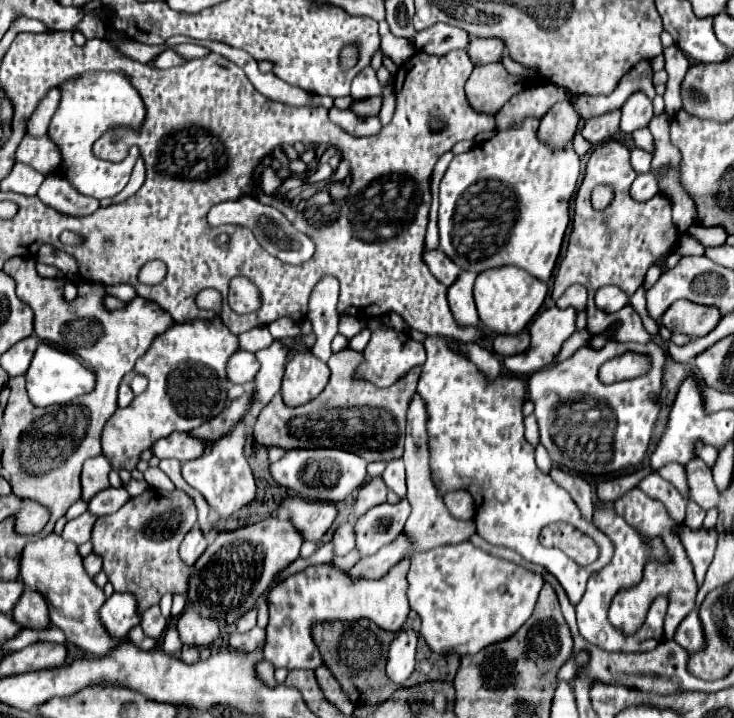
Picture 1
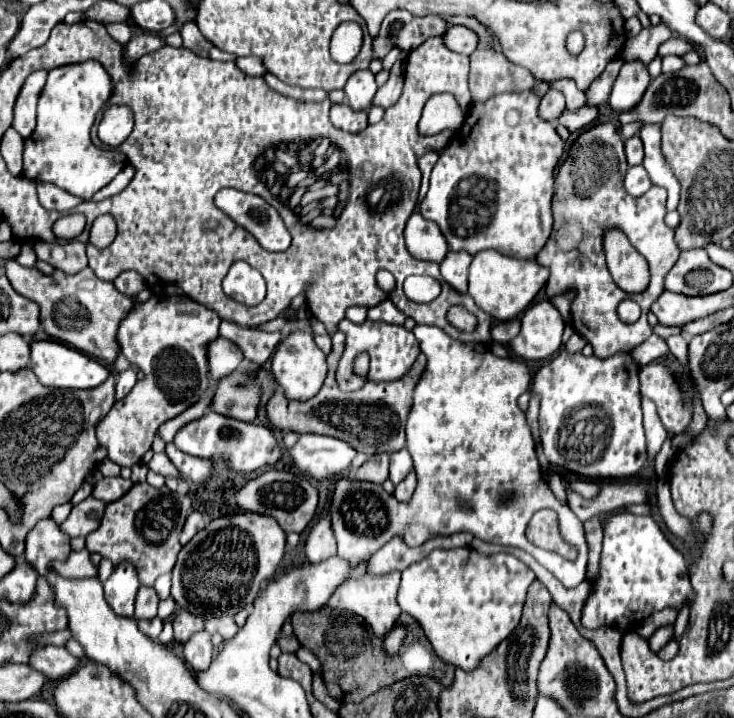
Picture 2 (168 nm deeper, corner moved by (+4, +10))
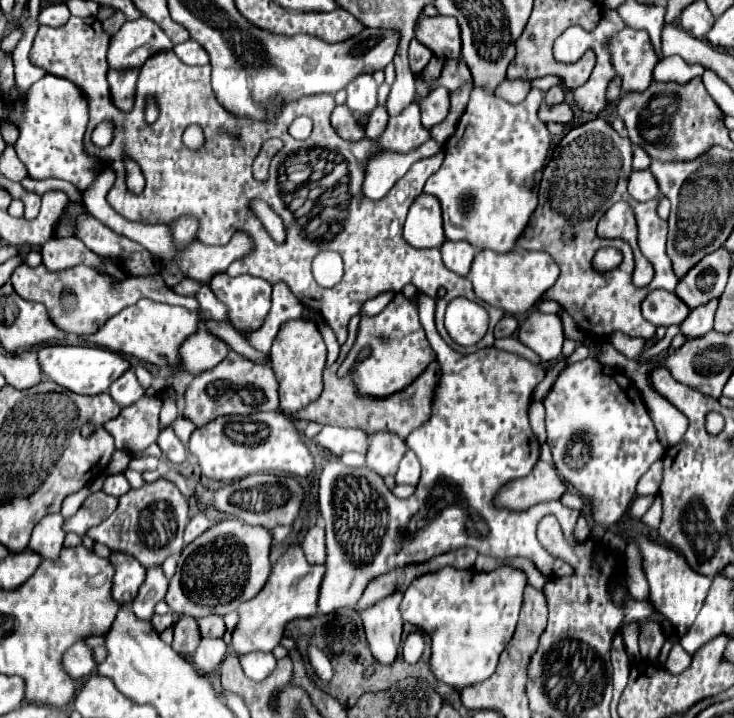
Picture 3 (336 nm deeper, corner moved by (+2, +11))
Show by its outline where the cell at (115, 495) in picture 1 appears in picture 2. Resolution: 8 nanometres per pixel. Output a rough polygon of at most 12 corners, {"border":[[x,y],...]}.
{"border":[[103,477],[93,497],[111,503],[133,487],[131,479]]}

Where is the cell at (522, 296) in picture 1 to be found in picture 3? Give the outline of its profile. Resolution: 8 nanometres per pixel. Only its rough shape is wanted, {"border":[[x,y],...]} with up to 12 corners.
{"border":[[479,252],[479,300],[525,314],[559,276],[547,252]]}

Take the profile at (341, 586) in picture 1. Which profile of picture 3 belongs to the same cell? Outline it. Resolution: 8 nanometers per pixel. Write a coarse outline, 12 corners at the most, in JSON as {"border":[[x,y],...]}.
{"border":[[401,592],[359,612],[371,652],[393,662],[401,644]]}

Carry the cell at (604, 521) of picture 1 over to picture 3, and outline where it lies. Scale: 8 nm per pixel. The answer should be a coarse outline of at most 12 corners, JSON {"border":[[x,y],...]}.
{"border":[[635,538],[649,602],[683,636],[711,578],[681,552]]}

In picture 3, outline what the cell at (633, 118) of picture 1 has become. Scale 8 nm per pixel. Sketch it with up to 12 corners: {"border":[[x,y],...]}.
{"border":[[623,28],[611,38],[621,92],[643,92],[657,56],[647,32]]}

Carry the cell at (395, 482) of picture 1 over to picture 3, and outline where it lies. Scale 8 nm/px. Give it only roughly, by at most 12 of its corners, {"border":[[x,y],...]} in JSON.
{"border":[[407,450],[395,474],[397,484],[417,484],[417,456]]}

